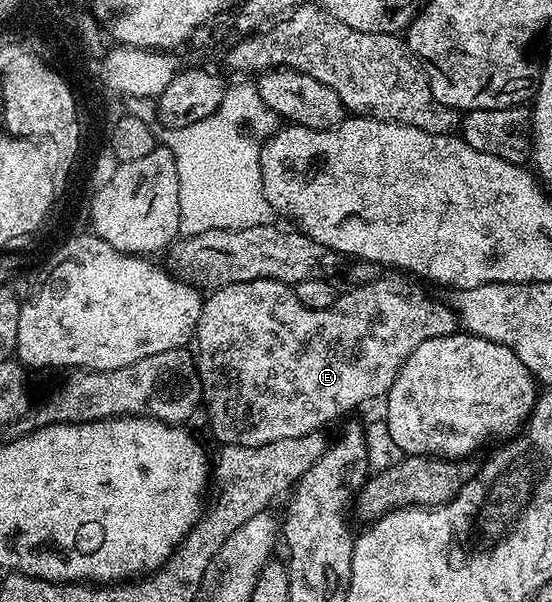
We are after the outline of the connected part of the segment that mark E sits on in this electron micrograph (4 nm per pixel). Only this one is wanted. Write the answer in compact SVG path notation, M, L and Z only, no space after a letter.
M397 277L401 279L380 279L362 282L357 285L354 291L338 294L337 300L327 309L311 309L299 301L296 290L290 284L271 281L270 279L256 279L255 281L243 281L235 285L216 288L213 295L204 300L201 304L201 316L197 322L197 333L195 336L195 358L197 361L197 372L201 378L201 397L203 407L209 410L209 419L213 422L213 431L222 440L222 444L243 445L244 447L258 447L259 445L271 445L271 441L283 441L285 437L303 437L312 431L325 429L328 423L336 421L340 415L369 403L372 399L380 400L388 396L391 385L403 369L407 357L423 345L423 341L431 341L435 337L454 334L459 324L456 314L448 302L440 303L432 299L423 288L420 282L409 277Z

